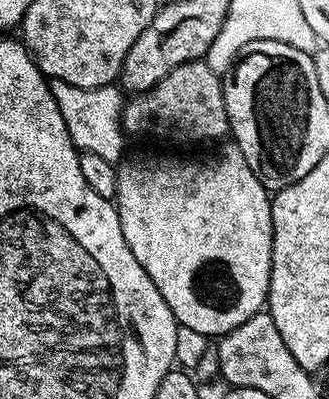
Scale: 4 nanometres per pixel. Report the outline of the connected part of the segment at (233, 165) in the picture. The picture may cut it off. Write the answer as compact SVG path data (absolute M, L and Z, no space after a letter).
M228 143L228 144L229 144L229 145L225 145L225 144L222 144L222 145L221 145L221 146L220 146L220 147L217 147L217 148L221 148L221 147L222 147L222 149L217 149L217 150L215 150L215 151L214 151L214 153L209 153L209 154L207 154L207 155L206 155L206 157L201 157L201 158L199 158L199 159L198 159L198 161L157 161L157 162L155 162L155 163L154 163L154 165L137 165L137 166L133 166L133 165L125 165L125 164L122 164L122 165L121 165L121 166L120 166L120 169L119 169L119 172L118 172L118 175L117 175L117 196L116 196L116 198L115 198L115 204L116 204L116 206L117 206L117 214L118 214L118 215L119 215L119 223L120 223L120 224L121 224L121 226L122 226L122 227L123 227L123 239L127 239L127 247L131 247L131 255L135 255L135 259L139 259L139 267L143 267L143 271L147 271L147 275L148 275L148 276L149 276L149 278L150 278L150 279L151 279L151 283L155 283L155 287L159 287L159 295L163 295L163 299L164 299L164 300L165 300L165 302L166 302L166 303L167 303L167 307L171 307L171 311L172 311L172 312L173 312L173 314L174 314L174 315L175 315L175 319L176 319L176 320L177 320L177 324L178 324L178 325L186 325L186 326L187 326L187 327L191 327L191 329L192 329L192 330L194 330L194 331L197 331L197 332L201 332L201 333L202 333L202 335L203 335L203 336L205 336L205 337L207 337L207 338L208 338L208 339L220 339L220 338L222 338L222 337L224 337L224 336L225 336L225 334L226 334L226 333L229 333L229 332L231 332L231 331L232 331L232 329L234 329L234 328L235 328L235 327L239 327L239 326L240 326L240 325L242 325L242 324L243 324L243 323L247 323L247 319L251 319L251 315L255 315L255 314L256 314L256 313L260 313L260 312L262 312L262 310L264 310L264 309L265 309L265 308L266 308L266 305L267 305L267 298L268 298L268 295L269 295L269 276L270 276L270 275L271 275L271 251L272 251L272 250L273 250L273 224L272 224L272 223L271 223L271 193L270 193L270 190L267 190L267 189L265 189L265 188L264 188L264 187L263 187L263 183L259 183L259 179L258 179L258 178L257 178L257 176L256 176L256 175L255 175L255 171L251 171L251 167L247 167L247 159L243 159L243 151L239 151L239 147L238 147L238 146L237 146L237 145L236 145L236 143Z

